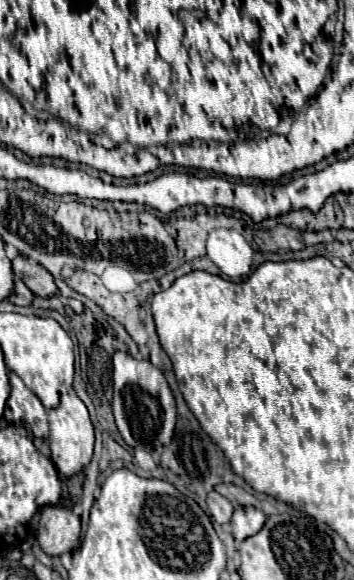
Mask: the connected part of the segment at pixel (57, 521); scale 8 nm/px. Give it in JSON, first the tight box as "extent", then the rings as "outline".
{"extent":[38,505,80,557],"outline":[[[46,505],[40,511],[38,541],[44,553],[56,557],[80,543],[80,517],[68,507]]]}

